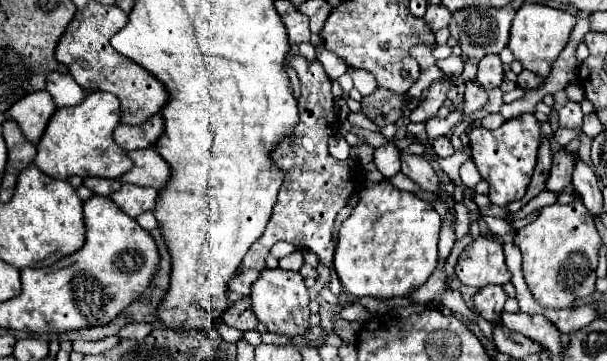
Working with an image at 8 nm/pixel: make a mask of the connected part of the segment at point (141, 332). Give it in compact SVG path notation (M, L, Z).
M139 322L139 324L127 324L125 328L119 330L119 338L133 338L133 340L141 340L145 338L149 332L153 330L153 326L149 322Z

